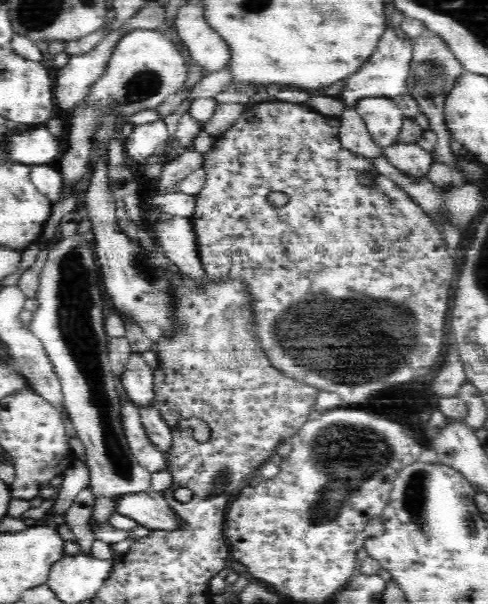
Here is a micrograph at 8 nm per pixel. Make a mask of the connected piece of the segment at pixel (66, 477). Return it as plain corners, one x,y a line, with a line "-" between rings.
75,458
70,468
62,476
62,484
53,506
49,509
49,514
63,515
70,508
74,496
83,489
89,487
90,474
86,463

